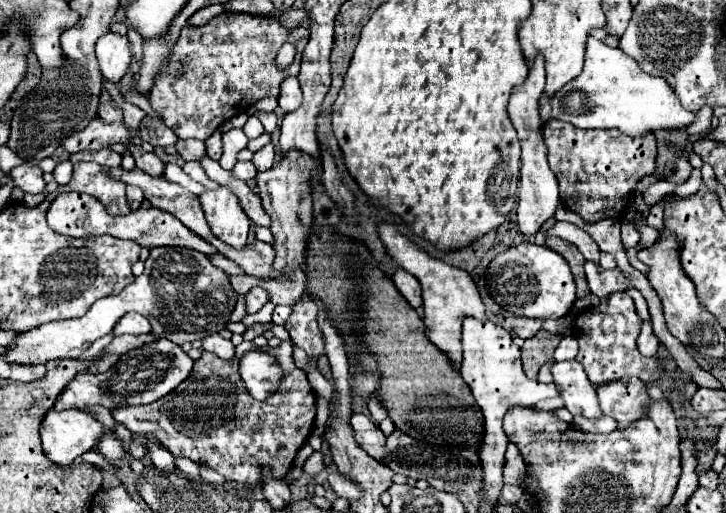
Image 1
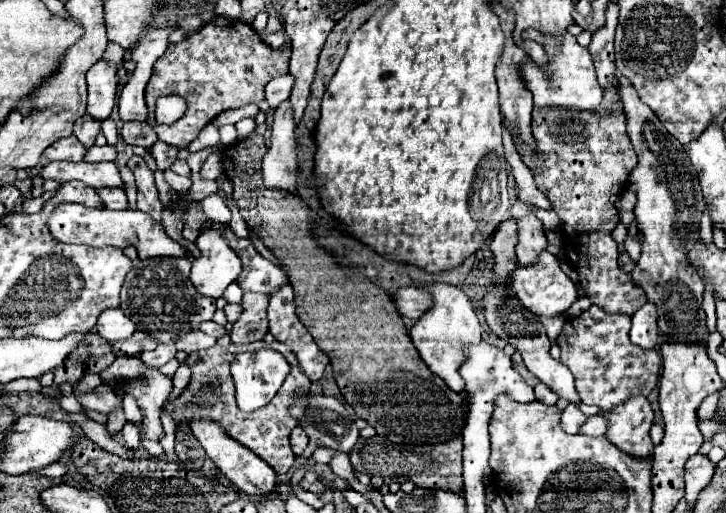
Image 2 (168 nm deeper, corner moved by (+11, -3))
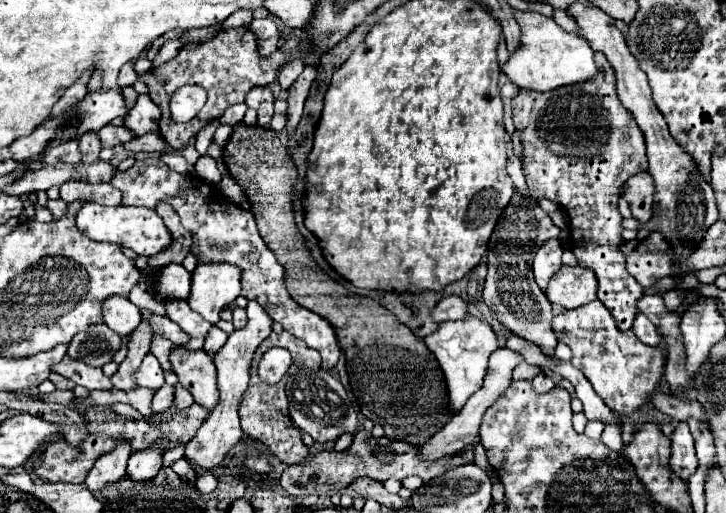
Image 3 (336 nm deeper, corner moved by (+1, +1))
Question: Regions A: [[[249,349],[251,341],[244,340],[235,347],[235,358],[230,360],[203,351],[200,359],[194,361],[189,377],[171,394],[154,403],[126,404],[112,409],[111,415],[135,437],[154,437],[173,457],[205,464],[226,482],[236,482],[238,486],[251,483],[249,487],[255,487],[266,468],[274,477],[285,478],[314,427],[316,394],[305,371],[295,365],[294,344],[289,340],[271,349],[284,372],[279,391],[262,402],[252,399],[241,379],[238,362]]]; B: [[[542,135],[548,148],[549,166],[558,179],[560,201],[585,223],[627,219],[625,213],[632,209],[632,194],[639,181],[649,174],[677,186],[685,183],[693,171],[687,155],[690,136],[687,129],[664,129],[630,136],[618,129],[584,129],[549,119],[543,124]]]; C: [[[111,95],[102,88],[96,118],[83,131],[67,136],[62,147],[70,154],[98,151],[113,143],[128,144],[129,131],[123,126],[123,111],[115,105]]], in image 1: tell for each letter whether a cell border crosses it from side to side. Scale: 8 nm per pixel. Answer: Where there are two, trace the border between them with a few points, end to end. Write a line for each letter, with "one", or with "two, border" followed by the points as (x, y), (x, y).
A: one
B: two, border (653, 132), (656, 143), (653, 173)
C: two, border (96, 118), (98, 117), (109, 123), (122, 122)

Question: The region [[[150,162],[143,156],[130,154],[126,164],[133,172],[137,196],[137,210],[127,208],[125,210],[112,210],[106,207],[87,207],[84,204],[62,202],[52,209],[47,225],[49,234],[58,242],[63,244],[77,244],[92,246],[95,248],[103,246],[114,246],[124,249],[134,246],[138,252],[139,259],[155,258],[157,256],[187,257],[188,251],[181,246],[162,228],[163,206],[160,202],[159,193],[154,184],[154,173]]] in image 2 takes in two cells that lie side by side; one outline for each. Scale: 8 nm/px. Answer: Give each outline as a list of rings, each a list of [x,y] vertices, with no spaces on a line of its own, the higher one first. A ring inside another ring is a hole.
[[[130,154],[130,158],[126,164],[133,172],[137,196],[137,210],[150,214],[157,222],[161,222],[161,214],[163,213],[163,206],[160,202],[159,193],[154,184],[154,173],[152,166],[148,168],[150,162],[143,156],[136,156]]]
[[[62,202],[52,209],[47,218],[49,234],[63,244],[92,246],[114,246],[124,249],[134,246],[139,259],[155,258],[157,256],[187,257],[188,251],[181,246],[162,228],[161,222],[151,218],[150,214],[141,210],[112,210],[106,207],[87,207],[84,204]]]

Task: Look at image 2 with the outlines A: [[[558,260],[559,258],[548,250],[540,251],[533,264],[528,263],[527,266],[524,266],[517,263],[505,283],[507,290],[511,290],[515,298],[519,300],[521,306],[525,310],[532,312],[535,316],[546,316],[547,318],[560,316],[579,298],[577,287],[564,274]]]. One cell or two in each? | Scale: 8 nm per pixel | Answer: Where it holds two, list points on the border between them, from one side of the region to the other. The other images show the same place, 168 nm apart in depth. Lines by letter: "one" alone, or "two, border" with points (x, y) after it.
A: one

